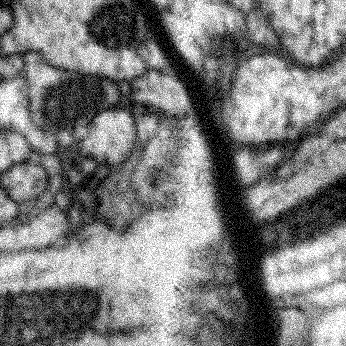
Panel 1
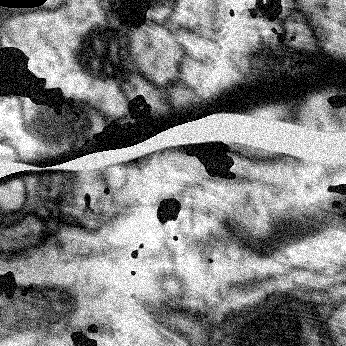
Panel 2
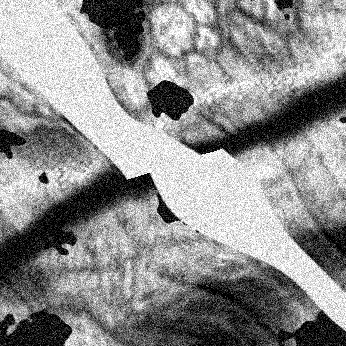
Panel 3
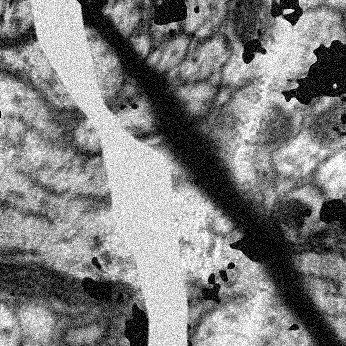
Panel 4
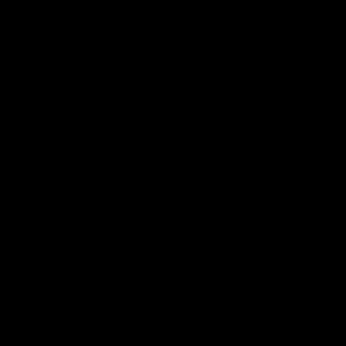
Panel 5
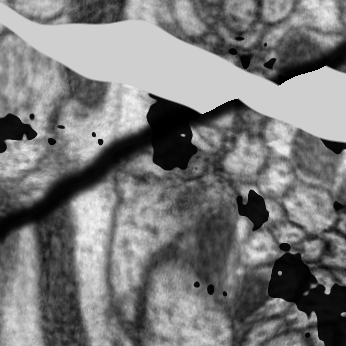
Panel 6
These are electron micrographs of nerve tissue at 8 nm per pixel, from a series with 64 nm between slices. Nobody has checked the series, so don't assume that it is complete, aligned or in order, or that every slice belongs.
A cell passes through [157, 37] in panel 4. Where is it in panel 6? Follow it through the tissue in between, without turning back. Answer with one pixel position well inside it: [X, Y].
[286, 234]

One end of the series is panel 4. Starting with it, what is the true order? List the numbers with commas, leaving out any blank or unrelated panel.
4, 3, 2, 1, 6

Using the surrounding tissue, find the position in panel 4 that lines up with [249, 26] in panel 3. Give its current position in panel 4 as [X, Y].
[117, 10]

